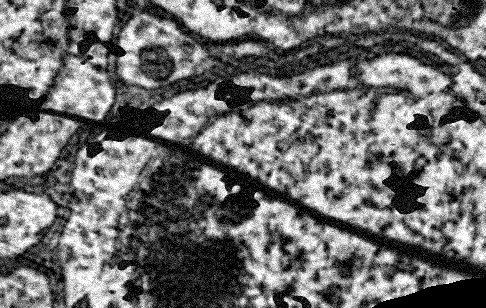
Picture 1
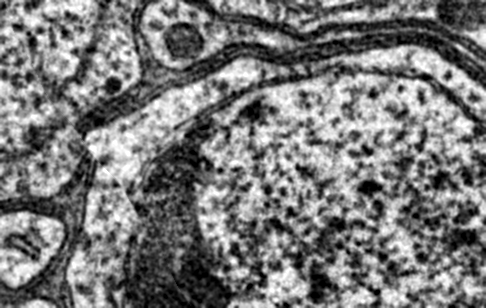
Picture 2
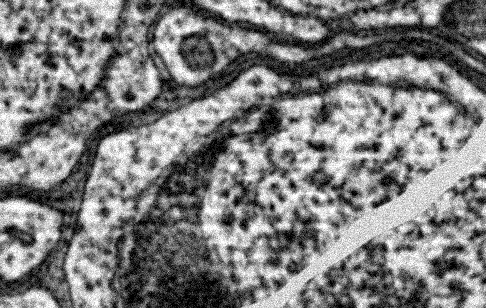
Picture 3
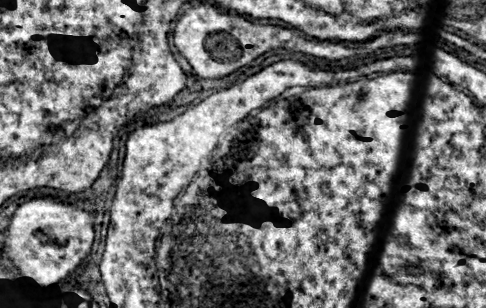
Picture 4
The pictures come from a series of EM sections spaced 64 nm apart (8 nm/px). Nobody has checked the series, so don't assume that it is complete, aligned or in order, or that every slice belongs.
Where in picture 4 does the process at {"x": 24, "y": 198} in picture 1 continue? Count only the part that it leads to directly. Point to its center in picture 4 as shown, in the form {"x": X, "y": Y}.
{"x": 47, "y": 241}

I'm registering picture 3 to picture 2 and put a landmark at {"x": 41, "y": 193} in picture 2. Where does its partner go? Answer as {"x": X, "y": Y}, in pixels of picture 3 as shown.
{"x": 41, "y": 183}

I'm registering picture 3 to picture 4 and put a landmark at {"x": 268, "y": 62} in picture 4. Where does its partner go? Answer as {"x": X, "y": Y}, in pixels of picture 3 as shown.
{"x": 239, "y": 68}

